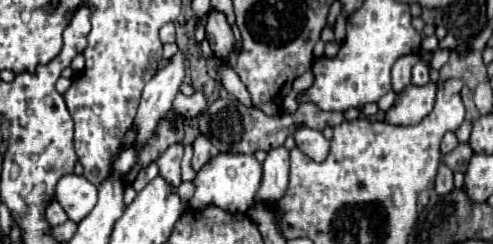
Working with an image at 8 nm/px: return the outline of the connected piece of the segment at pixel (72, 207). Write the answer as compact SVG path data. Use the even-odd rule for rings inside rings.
M68 174L56 186L56 200L70 220L80 222L96 206L96 186L84 176Z

